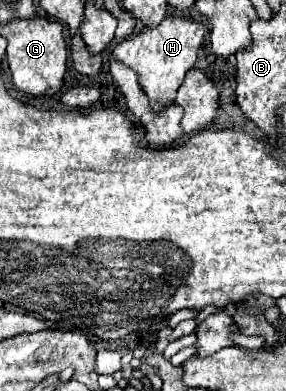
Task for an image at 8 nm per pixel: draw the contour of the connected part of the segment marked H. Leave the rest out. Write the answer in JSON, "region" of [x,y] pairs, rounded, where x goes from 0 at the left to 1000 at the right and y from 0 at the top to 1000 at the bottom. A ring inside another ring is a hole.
{"region":[[[580,41],[552,66],[524,72],[503,66],[483,87],[462,87],[434,102],[420,102],[392,138],[427,164],[455,169],[490,194],[490,220],[524,251],[524,266],[545,271],[545,281],[573,276],[580,266],[608,261],[608,240],[622,220],[643,205],[643,189],[678,169],[692,123],[720,92],[727,72],[706,56],[657,51],[643,41]]]}

